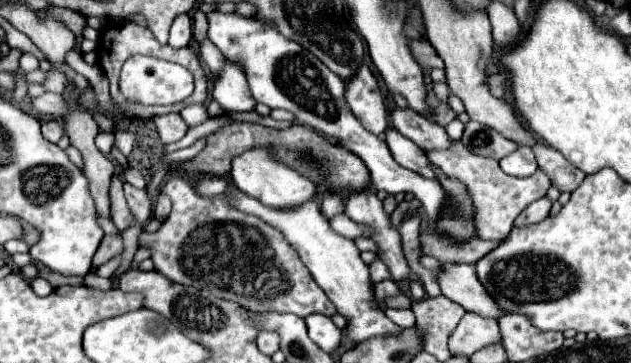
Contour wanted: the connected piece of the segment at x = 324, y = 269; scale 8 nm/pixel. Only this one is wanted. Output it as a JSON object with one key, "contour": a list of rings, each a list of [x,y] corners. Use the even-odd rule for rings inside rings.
{"contour":[[[202,176],[200,182],[196,184],[196,192],[204,198],[230,194],[230,198],[234,200],[234,206],[238,206],[238,210],[244,210],[248,214],[262,218],[264,222],[270,222],[272,226],[278,226],[278,230],[282,230],[284,238],[296,248],[296,252],[300,254],[306,268],[312,272],[316,284],[332,300],[332,304],[336,306],[336,312],[346,318],[348,340],[352,340],[354,344],[360,344],[360,342],[366,342],[366,340],[378,338],[378,336],[402,334],[402,328],[396,326],[384,314],[384,310],[378,306],[374,292],[372,292],[370,272],[368,272],[368,266],[360,258],[360,250],[354,246],[352,240],[330,230],[330,224],[318,210],[316,202],[308,202],[306,206],[300,206],[300,210],[270,210],[268,206],[262,206],[256,198],[250,198],[250,196],[242,194],[240,190],[234,190],[232,182],[228,182],[224,178],[216,178],[216,176]]]}

